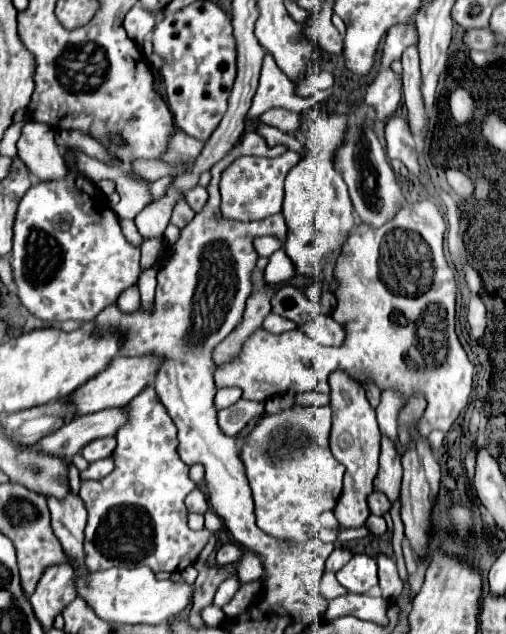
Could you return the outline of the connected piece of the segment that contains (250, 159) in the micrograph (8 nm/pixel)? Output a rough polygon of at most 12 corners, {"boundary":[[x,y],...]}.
{"boundary":[[242,156],[220,180],[220,212],[254,222],[282,212],[284,178],[300,162]]}

